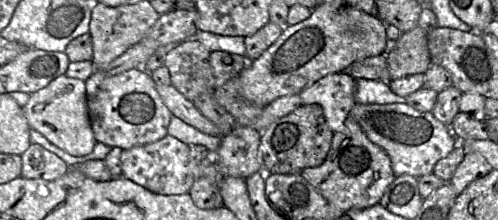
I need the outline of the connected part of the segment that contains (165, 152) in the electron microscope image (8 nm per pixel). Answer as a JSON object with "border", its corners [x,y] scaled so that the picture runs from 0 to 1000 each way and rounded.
{"border":[[[341,614],[307,650],[249,677],[243,700],[245,800],[325,886],[380,877],[384,845],[400,809],[402,736],[386,705],[382,664]]]}

